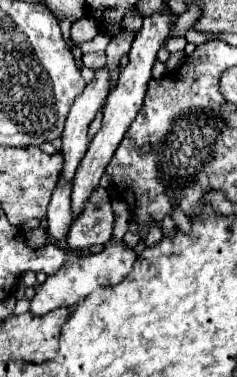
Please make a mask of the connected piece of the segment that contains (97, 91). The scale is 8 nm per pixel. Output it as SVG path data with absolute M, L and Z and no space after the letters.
M106 68L96 72L96 78L84 88L84 92L74 100L66 126L62 132L62 156L64 156L64 166L62 166L62 180L68 184L72 182L76 168L80 160L86 154L88 148L88 126L94 120L98 108L104 104L106 96L110 92L110 78L106 74Z

